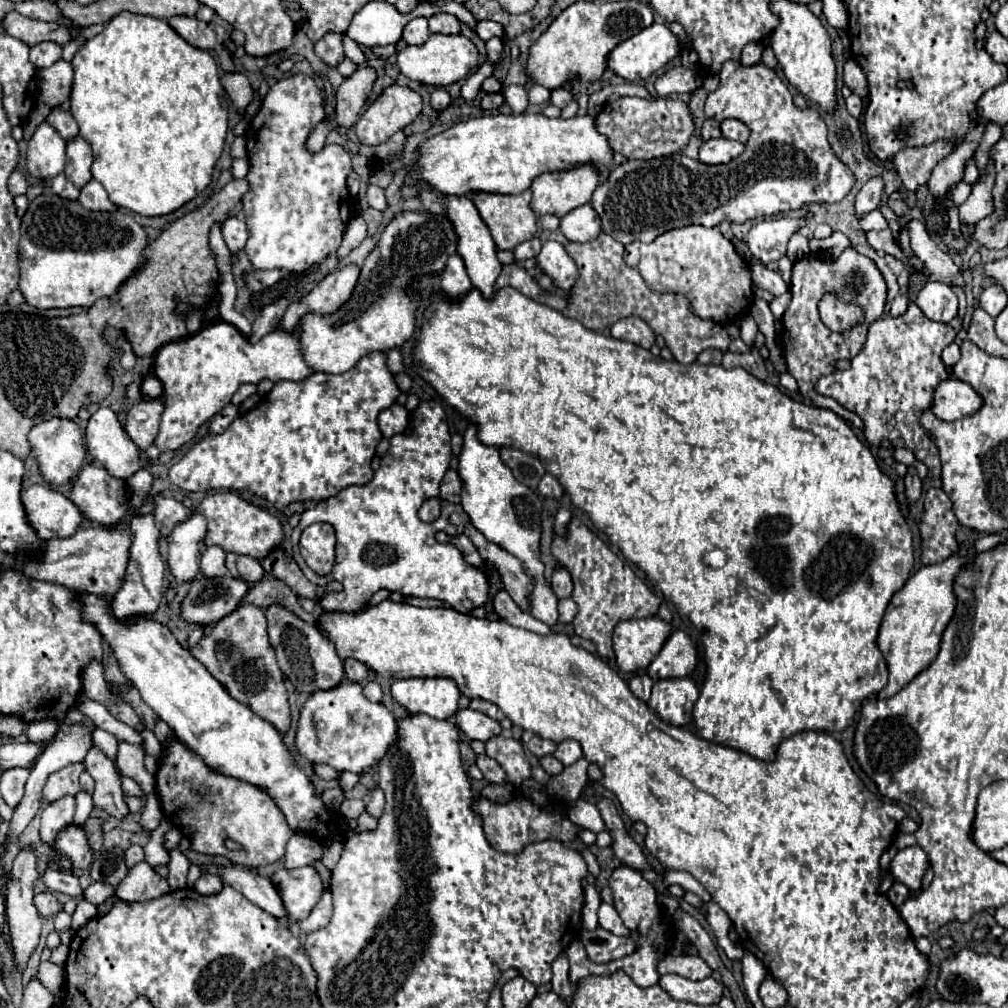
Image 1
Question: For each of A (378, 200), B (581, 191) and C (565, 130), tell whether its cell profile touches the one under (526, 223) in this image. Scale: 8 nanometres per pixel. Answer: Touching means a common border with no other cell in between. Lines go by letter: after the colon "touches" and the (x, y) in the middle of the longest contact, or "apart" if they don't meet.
A: apart
B: touches (530, 203)
C: touches (499, 192)

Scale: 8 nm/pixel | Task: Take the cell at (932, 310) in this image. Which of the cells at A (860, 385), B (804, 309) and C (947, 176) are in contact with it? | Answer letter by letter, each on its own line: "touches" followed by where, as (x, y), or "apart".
A: touches (926, 316)
B: apart
C: apart

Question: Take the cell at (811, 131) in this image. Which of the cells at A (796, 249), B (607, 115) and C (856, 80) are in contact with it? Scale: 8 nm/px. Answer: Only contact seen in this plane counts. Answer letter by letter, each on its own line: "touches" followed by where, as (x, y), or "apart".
A: apart
B: touches (654, 158)
C: apart

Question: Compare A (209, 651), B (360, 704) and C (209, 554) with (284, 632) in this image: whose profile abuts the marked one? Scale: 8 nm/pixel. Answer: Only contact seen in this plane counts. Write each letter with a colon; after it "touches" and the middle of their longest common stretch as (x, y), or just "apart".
A: touches (272, 646)
B: touches (328, 689)
C: apart

